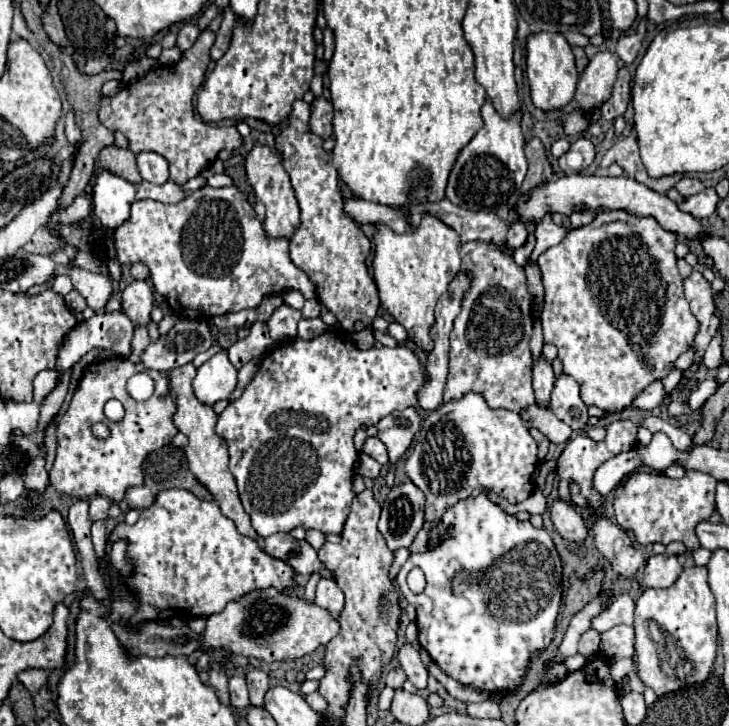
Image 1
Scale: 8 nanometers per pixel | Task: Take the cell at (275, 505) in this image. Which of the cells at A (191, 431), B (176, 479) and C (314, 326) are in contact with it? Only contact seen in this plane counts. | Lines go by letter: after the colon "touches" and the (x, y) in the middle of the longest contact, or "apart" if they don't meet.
A: touches (235, 478)
B: apart
C: touches (312, 337)

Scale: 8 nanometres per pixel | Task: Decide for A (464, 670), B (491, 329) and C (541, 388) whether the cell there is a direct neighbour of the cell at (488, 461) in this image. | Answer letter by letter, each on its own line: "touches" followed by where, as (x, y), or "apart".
A: touches (451, 506)
B: touches (485, 402)
C: apart

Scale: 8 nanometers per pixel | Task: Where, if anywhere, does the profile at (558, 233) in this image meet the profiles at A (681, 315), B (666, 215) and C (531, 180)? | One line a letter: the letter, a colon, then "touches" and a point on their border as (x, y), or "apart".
A: touches (553, 245)
B: touches (542, 217)
C: apart

